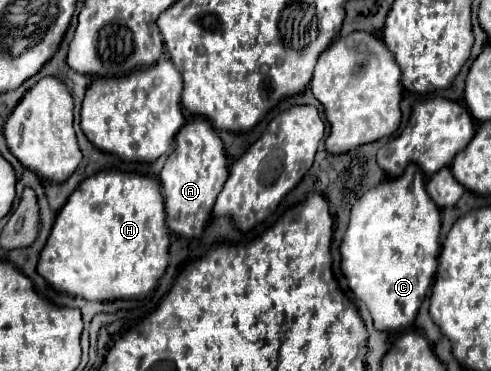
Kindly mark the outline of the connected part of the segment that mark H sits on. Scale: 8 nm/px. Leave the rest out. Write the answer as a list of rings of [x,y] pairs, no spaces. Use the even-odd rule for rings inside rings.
[[[102,169],[82,181],[58,213],[38,273],[52,289],[88,301],[144,299],[168,267],[169,247],[160,183],[138,173]]]

